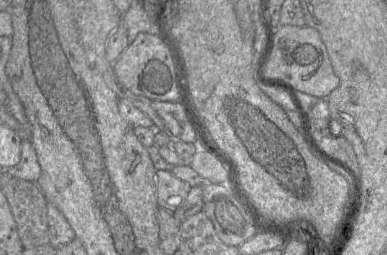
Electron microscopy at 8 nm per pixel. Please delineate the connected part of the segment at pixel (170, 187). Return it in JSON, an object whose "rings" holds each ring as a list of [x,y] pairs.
{"rings":[[[169,170],[156,171],[156,195],[159,207],[175,212],[184,203],[191,186]]]}

